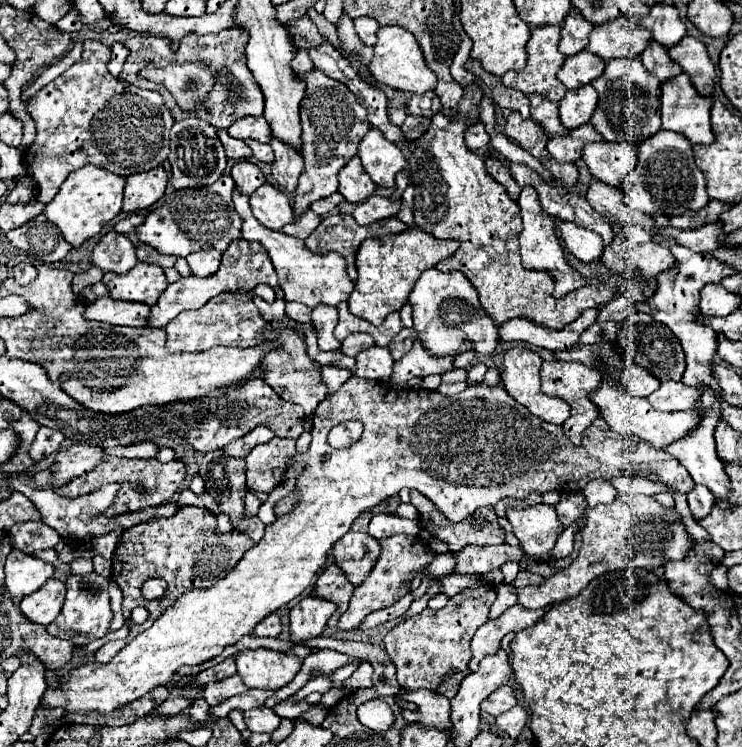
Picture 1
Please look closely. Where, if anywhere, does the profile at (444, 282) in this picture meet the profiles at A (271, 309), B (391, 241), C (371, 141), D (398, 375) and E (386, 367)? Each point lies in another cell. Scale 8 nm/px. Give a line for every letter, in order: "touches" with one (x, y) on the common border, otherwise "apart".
A: apart
B: touches (417, 280)
C: apart
D: touches (430, 353)
E: apart

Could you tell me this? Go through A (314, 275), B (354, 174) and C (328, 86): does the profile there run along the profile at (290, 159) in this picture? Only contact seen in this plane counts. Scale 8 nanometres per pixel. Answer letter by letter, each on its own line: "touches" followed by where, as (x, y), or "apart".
A: apart
B: apart
C: touches (301, 172)

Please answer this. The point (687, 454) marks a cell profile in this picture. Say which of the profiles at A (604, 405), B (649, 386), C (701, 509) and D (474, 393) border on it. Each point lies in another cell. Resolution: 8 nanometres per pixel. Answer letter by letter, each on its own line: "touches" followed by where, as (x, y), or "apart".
A: touches (687, 432)
B: apart
C: touches (708, 488)
D: touches (682, 466)

